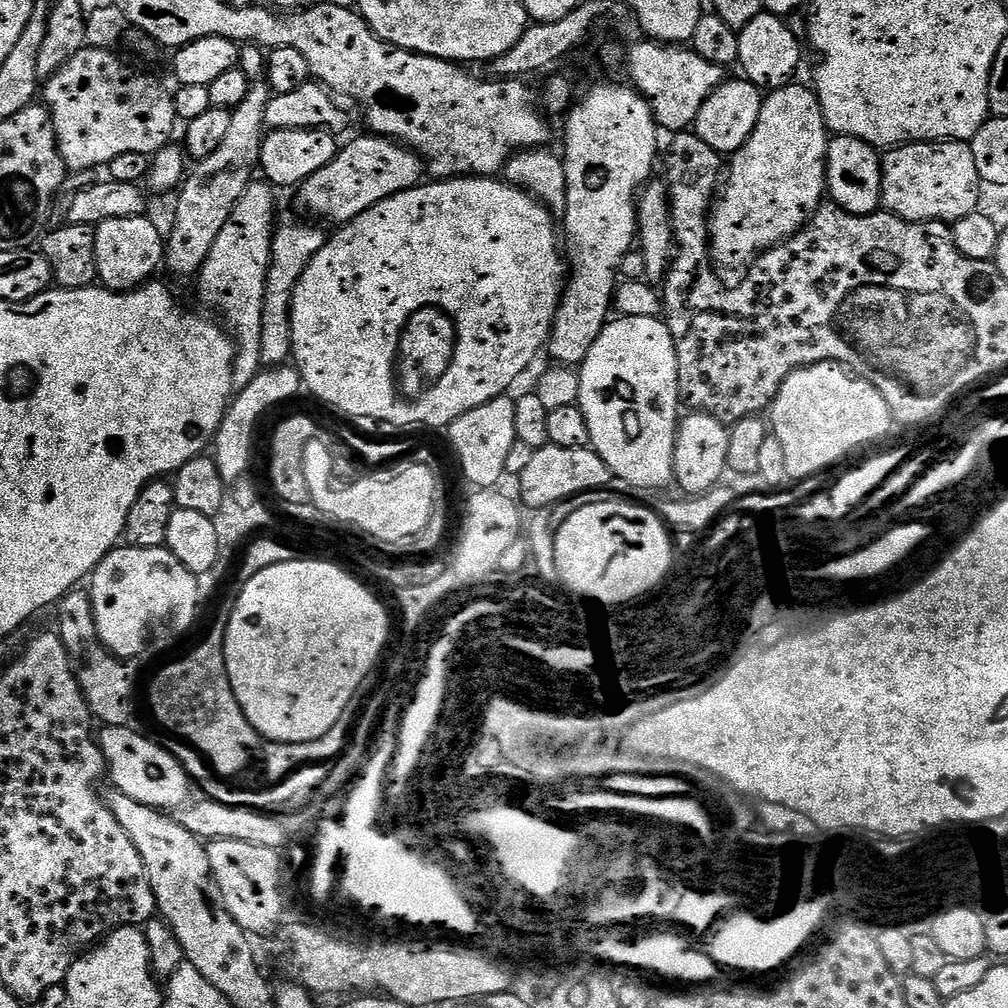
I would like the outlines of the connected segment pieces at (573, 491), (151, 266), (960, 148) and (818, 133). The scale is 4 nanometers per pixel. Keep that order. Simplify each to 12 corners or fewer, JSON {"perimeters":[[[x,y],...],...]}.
{"perimeters":[[[547,443],[518,477],[525,509],[548,510],[614,477],[591,447]],[[147,215],[95,225],[96,274],[112,292],[149,283],[164,262]],[[916,141],[881,159],[881,205],[951,224],[977,211],[971,143]],[[799,82],[764,96],[708,217],[747,269],[826,196],[830,133]]]}

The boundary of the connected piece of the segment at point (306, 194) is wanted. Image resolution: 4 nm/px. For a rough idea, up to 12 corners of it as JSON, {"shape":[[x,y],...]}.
{"shape":[[343,145],[295,189],[296,208],[343,226],[421,183],[411,148]]}

